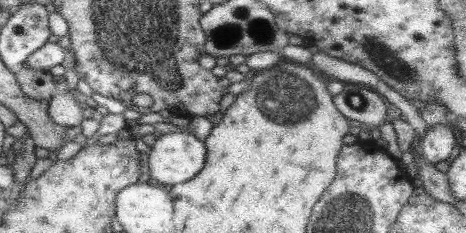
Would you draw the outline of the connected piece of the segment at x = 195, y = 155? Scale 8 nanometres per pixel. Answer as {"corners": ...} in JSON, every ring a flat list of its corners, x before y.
{"corners":[[163,133,148,153,150,181,172,188,200,175,208,156,207,145,191,133]]}

